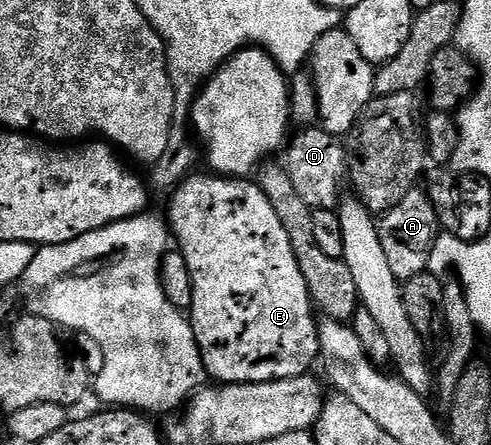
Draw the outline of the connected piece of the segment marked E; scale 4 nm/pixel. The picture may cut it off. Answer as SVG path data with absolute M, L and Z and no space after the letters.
M216 174L209 176L190 175L178 183L173 196L169 200L169 216L167 223L171 229L172 239L176 247L187 258L187 270L191 270L191 282L193 283L193 306L191 309L191 323L195 342L201 351L203 366L214 381L221 384L266 384L272 380L290 380L296 376L306 375L309 368L319 360L321 347L317 337L318 317L315 314L315 305L309 296L307 282L299 270L299 262L295 258L295 250L291 250L291 238L287 238L287 230L283 230L283 222L279 222L279 214L275 214L275 206L267 202L267 194L252 179L226 178Z

